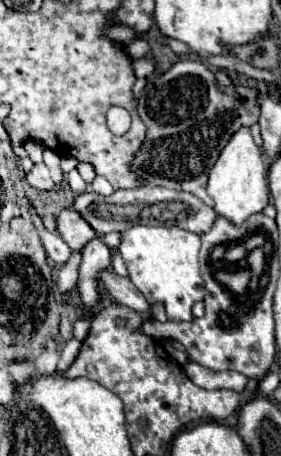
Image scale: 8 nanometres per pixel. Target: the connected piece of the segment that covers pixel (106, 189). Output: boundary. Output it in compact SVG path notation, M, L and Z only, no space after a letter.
M100 175L92 181L92 189L94 189L98 195L112 195L112 193L114 193L112 185L108 183L108 179L104 179L104 177L100 177Z

